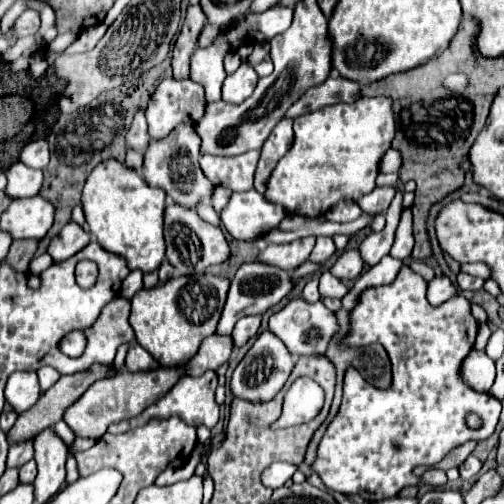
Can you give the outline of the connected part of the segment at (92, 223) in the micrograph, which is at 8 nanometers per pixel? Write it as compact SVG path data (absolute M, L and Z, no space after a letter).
M109 158L103 160L87 176L83 194L83 212L89 230L97 236L97 242L109 252L117 252L127 258L129 268L151 272L157 270L165 256L163 240L163 208L165 192L161 188L151 188L137 170L125 166L123 162Z

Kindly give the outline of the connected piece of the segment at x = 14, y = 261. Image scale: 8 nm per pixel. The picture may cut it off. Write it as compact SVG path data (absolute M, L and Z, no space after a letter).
M13 240L5 262L11 264L17 272L27 272L35 250L37 250L37 240Z

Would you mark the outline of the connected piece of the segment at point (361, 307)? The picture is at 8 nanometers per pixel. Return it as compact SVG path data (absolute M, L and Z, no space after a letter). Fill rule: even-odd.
M403 266L399 270L395 282L369 288L359 296L355 308L349 312L349 332L343 336L341 346L357 348L371 342L381 344L392 365L392 384L389 390L377 390L367 384L361 374L353 370L353 366L347 368L343 402L339 406L339 412L327 426L317 448L317 458L311 464L311 470L323 480L327 488L343 494L359 494L367 502L393 498L403 486L411 484L411 470L415 466L435 466L451 448L467 440L479 442L493 434L499 420L501 402L487 392L469 388L459 378L461 360L473 348L475 334L477 322L471 314L471 302L463 294L457 294L441 306L431 306L427 300L427 282L409 266ZM471 412L483 418L483 424L479 428L467 426L467 416Z

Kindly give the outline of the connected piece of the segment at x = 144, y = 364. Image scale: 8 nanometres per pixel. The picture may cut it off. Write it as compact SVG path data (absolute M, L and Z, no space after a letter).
M133 344L127 352L127 360L125 360L125 368L129 372L141 372L141 370L151 370L151 368L159 368L159 362L147 352L143 350L139 344Z

